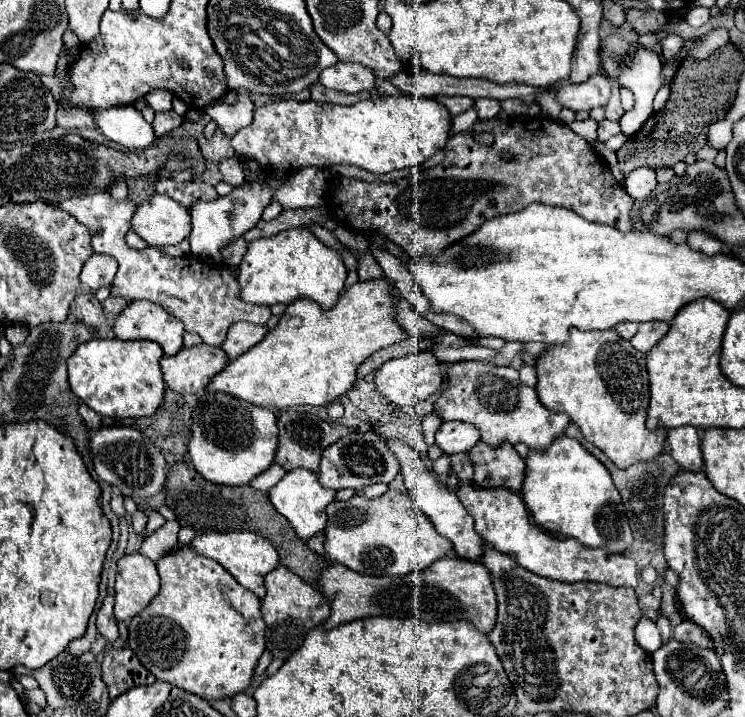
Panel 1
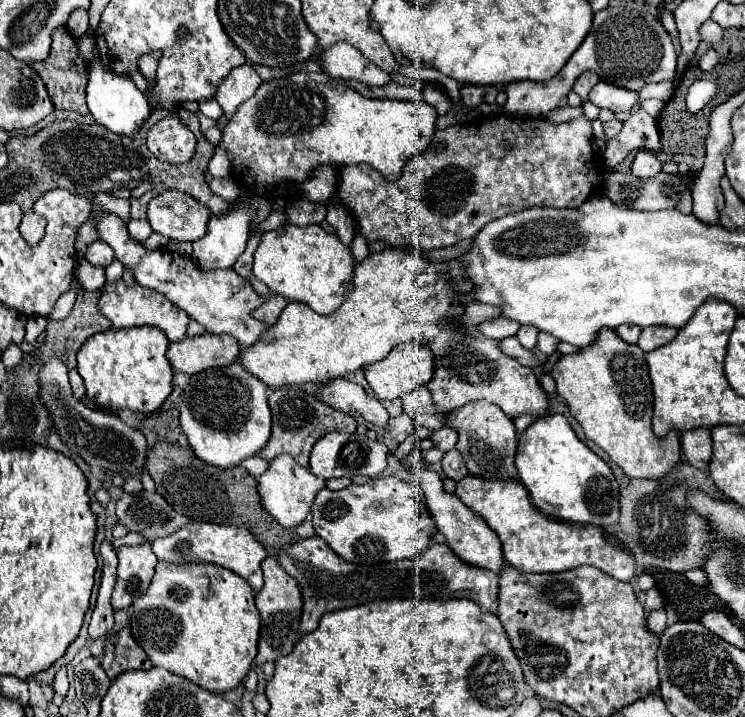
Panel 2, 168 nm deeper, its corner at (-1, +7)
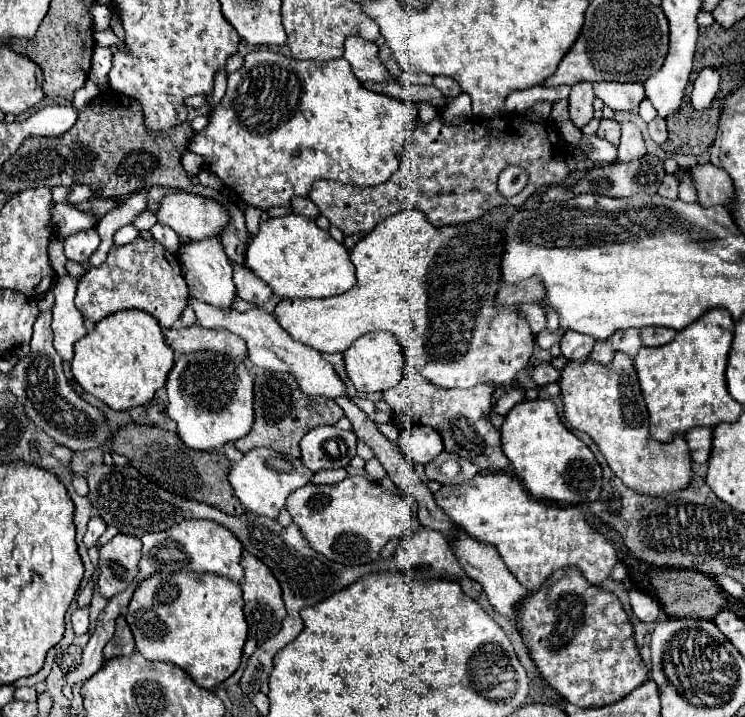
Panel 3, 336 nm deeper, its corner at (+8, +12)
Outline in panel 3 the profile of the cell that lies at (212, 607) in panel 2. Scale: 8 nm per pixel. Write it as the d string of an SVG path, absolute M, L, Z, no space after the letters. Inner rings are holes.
M168 574L168 576L150 576L136 588L128 612L126 612L128 626L132 628L136 650L146 660L162 660L172 662L186 670L192 680L206 690L212 690L226 678L230 678L236 668L240 666L242 648L246 642L246 620L242 612L242 588L232 580L224 580L224 576L216 574Z

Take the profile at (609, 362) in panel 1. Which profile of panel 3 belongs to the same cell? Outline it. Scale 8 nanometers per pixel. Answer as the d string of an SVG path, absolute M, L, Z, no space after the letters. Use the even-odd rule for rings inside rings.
M620 352L608 368L592 360L568 362L558 384L562 388L566 420L596 442L608 466L626 488L644 496L662 496L690 486L692 458L686 438L676 436L670 444L662 444L650 436L648 412L632 358Z

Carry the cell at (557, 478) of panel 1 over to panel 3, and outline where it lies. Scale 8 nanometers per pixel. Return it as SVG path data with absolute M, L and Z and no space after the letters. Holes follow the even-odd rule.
M546 398L522 400L506 416L500 428L502 450L512 462L516 476L534 498L564 504L594 502L600 494L602 468L592 450L574 436L558 418L556 404Z

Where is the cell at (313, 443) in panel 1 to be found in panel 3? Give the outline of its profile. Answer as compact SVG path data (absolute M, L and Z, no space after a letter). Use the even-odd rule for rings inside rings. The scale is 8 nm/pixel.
M260 372L254 380L254 424L252 430L232 442L232 446L240 452L248 452L256 446L266 446L282 454L290 454L294 458L300 458L298 442L306 432L310 432L316 426L322 424L336 424L344 416L342 408L326 398L326 396L308 396L300 390L296 378L282 372Z

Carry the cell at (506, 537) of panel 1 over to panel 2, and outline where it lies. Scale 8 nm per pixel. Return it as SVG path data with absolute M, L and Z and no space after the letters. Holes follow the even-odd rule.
M467 475L457 483L455 495L473 509L487 525L499 535L505 561L527 573L559 573L581 565L593 565L603 573L619 579L631 581L635 575L635 557L629 549L615 547L607 541L601 527L591 525L567 525L545 517L537 507L533 507L529 493L517 479L485 481Z

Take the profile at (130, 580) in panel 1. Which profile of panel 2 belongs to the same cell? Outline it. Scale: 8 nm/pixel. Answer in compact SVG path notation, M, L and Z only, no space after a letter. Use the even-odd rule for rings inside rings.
M151 543L137 547L119 547L115 553L119 557L119 567L111 605L113 609L127 609L151 585L157 557L151 551Z

